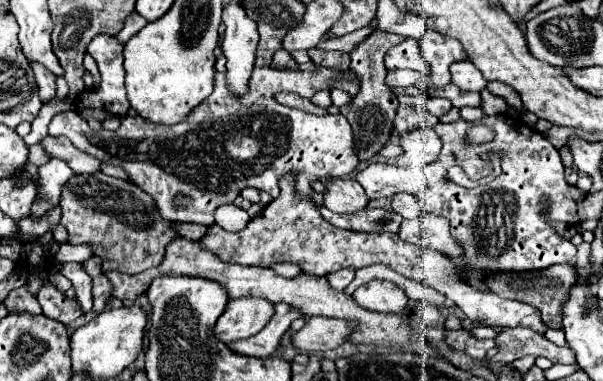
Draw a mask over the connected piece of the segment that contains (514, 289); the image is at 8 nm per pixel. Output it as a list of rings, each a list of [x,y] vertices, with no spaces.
[[[558,263],[536,273],[492,273],[492,277],[488,277],[488,289],[498,297],[516,299],[536,307],[542,313],[546,327],[562,329],[564,297],[568,297],[568,289],[572,287],[572,283],[576,283],[576,269],[578,267],[574,263]]]

